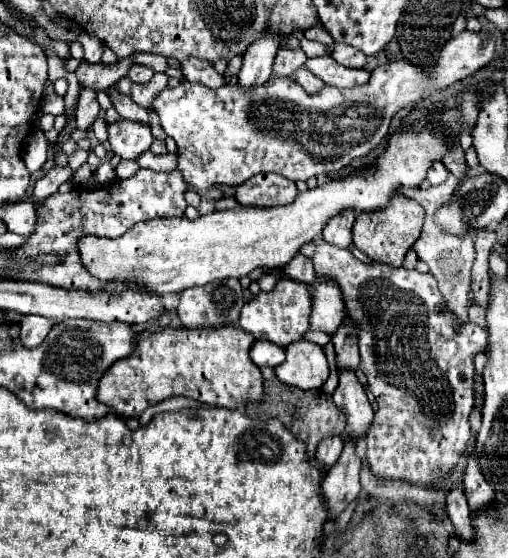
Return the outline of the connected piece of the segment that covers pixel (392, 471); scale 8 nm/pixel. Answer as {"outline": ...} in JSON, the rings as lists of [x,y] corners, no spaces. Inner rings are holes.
{"outline":[[[318,240],[316,244],[316,254],[312,258],[316,274],[324,280],[332,280],[338,284],[344,304],[346,304],[346,316],[344,316],[344,324],[352,324],[358,330],[358,346],[360,346],[360,370],[366,374],[368,378],[368,390],[374,394],[376,398],[376,412],[374,412],[374,422],[368,430],[366,436],[366,462],[368,468],[372,472],[372,476],[376,480],[404,480],[408,484],[414,486],[422,486],[428,492],[438,492],[438,486],[442,480],[452,476],[452,468],[460,462],[460,458],[464,458],[468,454],[468,446],[472,440],[472,432],[470,432],[470,412],[474,408],[474,356],[476,354],[486,354],[488,352],[488,332],[484,326],[472,324],[472,322],[456,322],[456,314],[452,314],[452,310],[448,310],[448,306],[444,306],[444,300],[440,298],[440,290],[436,286],[436,278],[432,278],[432,274],[420,274],[418,270],[406,270],[406,268],[392,268],[392,266],[384,266],[384,264],[364,264],[360,260],[356,260],[352,256],[350,250],[340,250],[324,240]]]}

